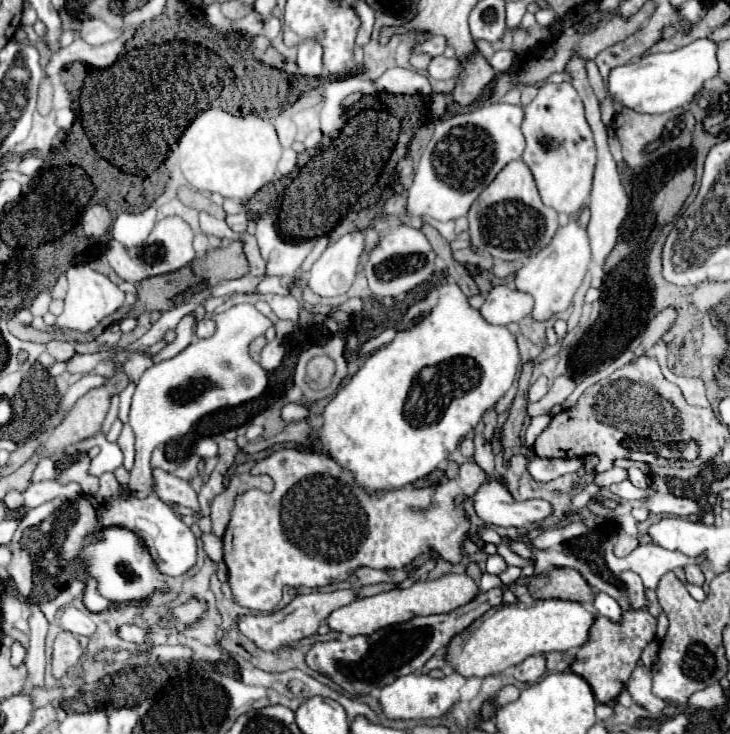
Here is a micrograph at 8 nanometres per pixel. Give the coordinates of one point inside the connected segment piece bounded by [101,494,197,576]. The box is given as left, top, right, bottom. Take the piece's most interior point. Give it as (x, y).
(172, 544)

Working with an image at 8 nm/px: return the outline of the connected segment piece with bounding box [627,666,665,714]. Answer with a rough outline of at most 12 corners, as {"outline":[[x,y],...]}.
{"outline":[[637,666],[627,690],[631,698],[653,714],[665,702],[651,692],[651,670]]}

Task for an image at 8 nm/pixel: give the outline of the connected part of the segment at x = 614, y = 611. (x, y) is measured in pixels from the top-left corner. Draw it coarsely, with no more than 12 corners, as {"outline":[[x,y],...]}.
{"outline":[[597,592],[593,608],[617,624],[623,608],[615,598]]}

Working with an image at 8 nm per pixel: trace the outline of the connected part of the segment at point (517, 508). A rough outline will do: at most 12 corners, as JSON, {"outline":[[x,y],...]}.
{"outline":[[501,480],[473,500],[501,528],[535,526],[553,514],[545,500],[513,500]]}

